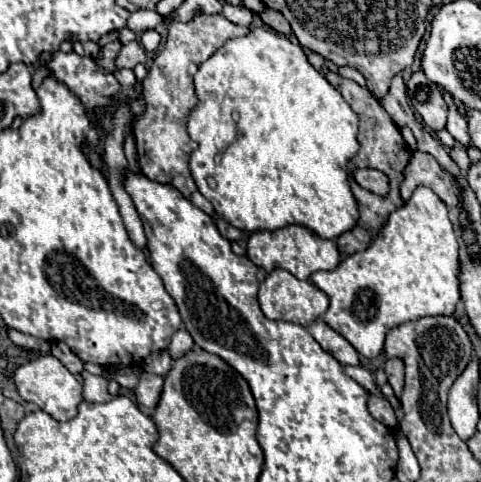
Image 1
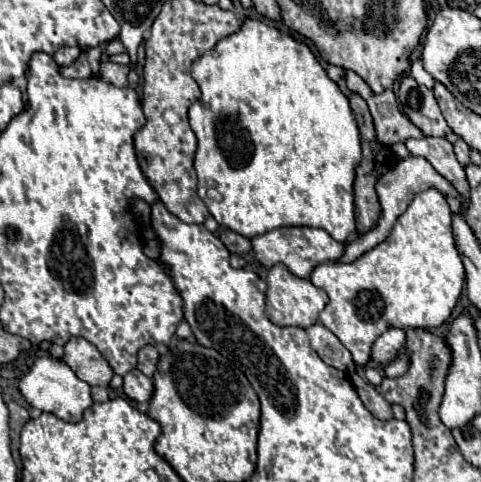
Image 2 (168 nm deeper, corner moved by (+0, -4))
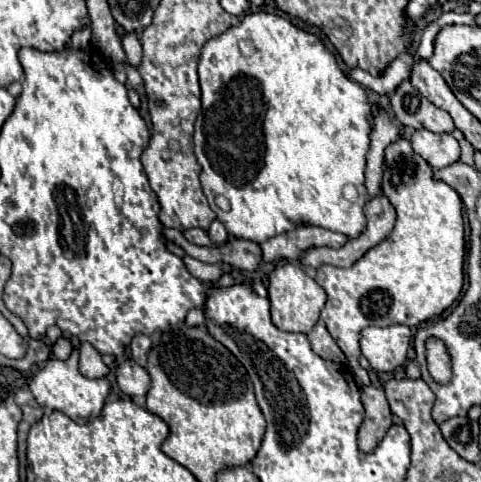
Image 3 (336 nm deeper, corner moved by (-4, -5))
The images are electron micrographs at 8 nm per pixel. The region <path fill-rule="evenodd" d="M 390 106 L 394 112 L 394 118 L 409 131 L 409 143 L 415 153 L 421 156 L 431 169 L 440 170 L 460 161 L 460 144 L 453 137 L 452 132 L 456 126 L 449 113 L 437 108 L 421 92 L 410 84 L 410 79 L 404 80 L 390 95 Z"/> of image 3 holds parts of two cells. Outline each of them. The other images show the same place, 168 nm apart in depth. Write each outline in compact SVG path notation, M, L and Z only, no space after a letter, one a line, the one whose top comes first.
M404 80L390 95L394 118L409 130L429 130L435 134L452 134L456 126L449 113L437 108L421 92Z
M409 130L409 143L431 169L440 170L460 161L460 144L451 134L435 134L429 130Z

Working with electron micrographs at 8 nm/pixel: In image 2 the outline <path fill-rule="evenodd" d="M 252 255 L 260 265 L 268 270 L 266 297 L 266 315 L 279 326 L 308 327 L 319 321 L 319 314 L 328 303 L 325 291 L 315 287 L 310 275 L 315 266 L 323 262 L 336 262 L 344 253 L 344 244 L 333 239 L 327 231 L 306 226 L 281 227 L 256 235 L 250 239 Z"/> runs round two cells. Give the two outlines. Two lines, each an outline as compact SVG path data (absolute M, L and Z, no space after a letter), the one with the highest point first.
M306 226L281 227L268 231L263 235L256 235L250 239L252 255L260 265L269 270L277 263L283 263L293 275L305 279L315 266L323 262L336 262L344 253L344 244L333 239L327 231Z
M277 263L268 270L267 290L264 293L266 297L266 315L268 319L279 326L301 327L307 330L308 327L319 321L319 314L323 312L325 305L328 303L328 296L325 291L315 287L310 278L299 278L283 263Z

